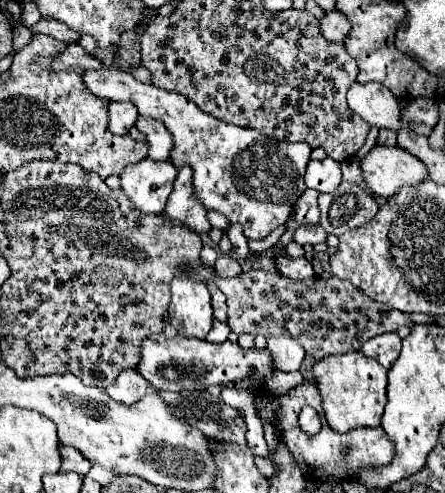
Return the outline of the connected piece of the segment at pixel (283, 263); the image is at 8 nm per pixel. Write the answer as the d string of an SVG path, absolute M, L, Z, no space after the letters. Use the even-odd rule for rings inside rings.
M282 251L282 255L276 259L276 265L278 265L278 269L280 269L280 273L284 277L290 277L294 281L304 281L304 279L314 277L312 263L306 257L302 257L302 259L288 259L286 251Z

